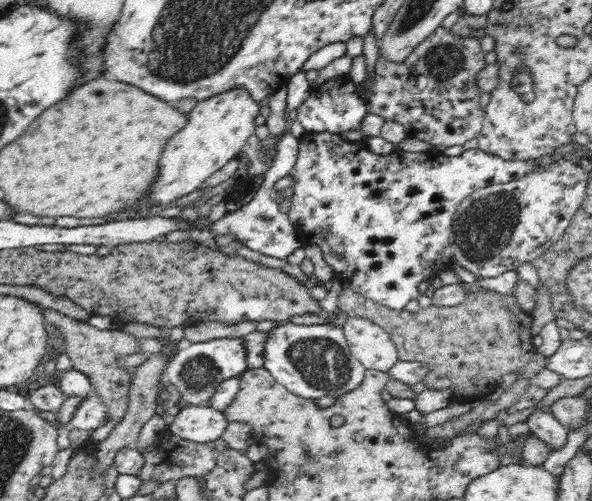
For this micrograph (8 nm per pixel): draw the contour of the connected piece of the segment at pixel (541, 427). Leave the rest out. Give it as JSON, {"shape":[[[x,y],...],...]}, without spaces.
{"shape":[[[536,410],[525,421],[531,432],[543,442],[549,443],[554,450],[566,443],[568,430],[549,411]]]}

